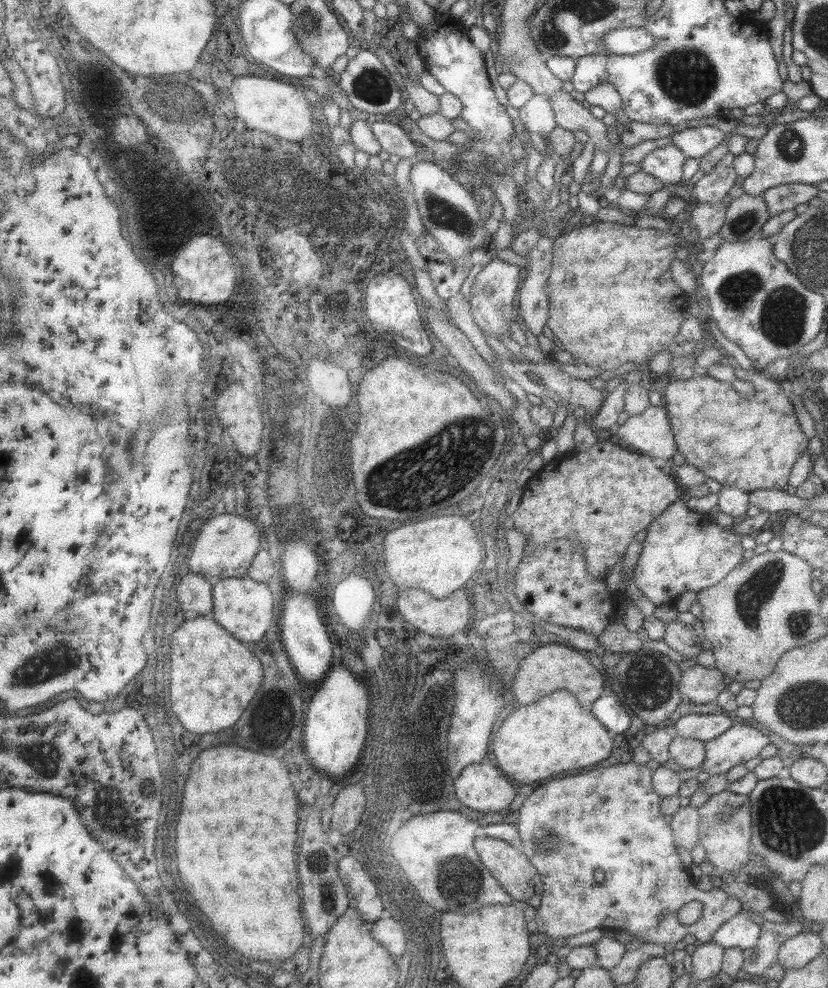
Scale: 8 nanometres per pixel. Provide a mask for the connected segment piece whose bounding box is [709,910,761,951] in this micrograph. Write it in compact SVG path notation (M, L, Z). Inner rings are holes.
M741 910L727 923L719 926L709 941L724 949L740 948L744 951L756 943L759 934L760 926L754 924L747 912Z

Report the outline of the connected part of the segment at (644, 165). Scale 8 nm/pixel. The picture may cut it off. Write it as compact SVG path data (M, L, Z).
M671 142L648 152L639 163L641 171L674 186L681 181L682 166L686 158Z

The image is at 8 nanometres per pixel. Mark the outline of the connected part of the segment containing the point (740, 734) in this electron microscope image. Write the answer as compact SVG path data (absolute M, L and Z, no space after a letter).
M735 720L723 734L704 742L701 770L709 776L725 774L733 766L741 765L757 756L772 741L775 740L766 731L759 731Z

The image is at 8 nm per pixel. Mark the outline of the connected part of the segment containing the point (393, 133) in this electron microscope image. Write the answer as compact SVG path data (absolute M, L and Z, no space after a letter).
M373 122L369 128L375 140L380 144L380 150L385 150L388 154L393 154L400 159L404 158L411 162L416 160L416 146L399 126L389 124L389 122Z

